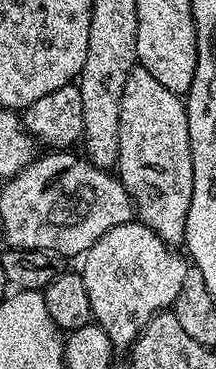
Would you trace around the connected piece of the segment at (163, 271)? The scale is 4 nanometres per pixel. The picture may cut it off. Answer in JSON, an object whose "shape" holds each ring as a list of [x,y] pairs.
{"shape":[[[139,220],[110,228],[110,232],[106,232],[106,236],[102,236],[83,255],[82,262],[95,325],[103,328],[116,348],[131,347],[149,320],[175,303],[178,292],[182,292],[182,280],[189,267],[179,249],[162,241]]]}

